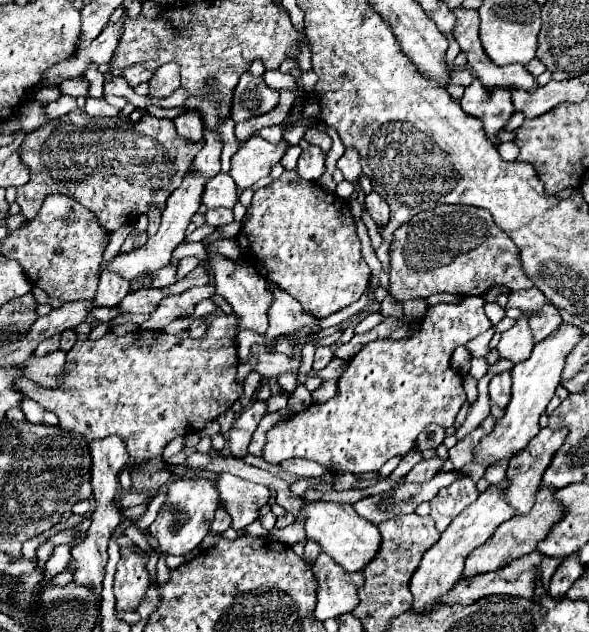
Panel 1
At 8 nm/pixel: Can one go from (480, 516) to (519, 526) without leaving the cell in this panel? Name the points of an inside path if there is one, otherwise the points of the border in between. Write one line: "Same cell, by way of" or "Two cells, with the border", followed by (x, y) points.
Two cells, with the border (469, 554), (475, 548), (482, 546), (487, 540), (490, 540), (495, 530), (500, 525), (503, 525), (503, 522), (508, 522), (511, 518), (518, 515)

